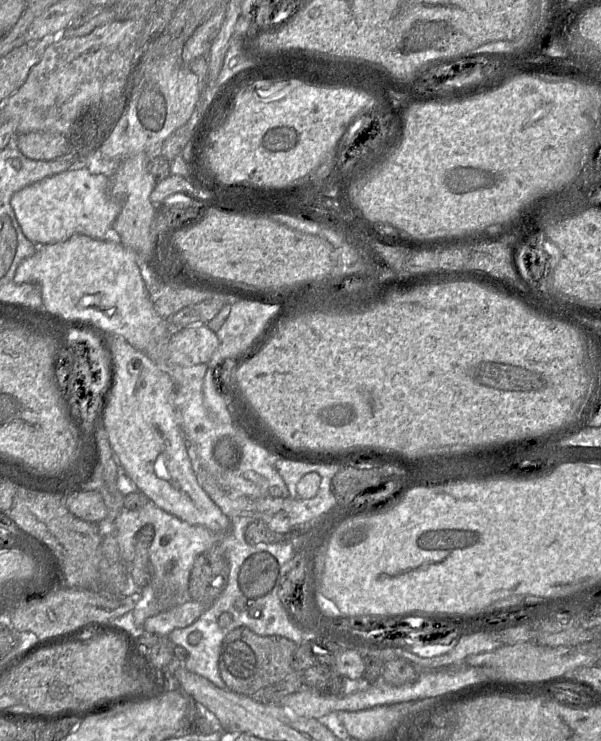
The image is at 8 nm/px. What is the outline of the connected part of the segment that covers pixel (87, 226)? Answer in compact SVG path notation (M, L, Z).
M86 167L69 169L26 186L13 194L10 203L23 233L36 245L55 244L74 234L109 239L110 229L121 211L120 202L111 195L109 177L91 173Z

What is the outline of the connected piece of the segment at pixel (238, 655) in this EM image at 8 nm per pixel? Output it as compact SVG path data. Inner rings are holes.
M240 627L226 635L219 657L219 671L226 689L246 696L258 695L264 688L285 678L292 670L292 658L298 645L282 636L261 636L249 628Z

